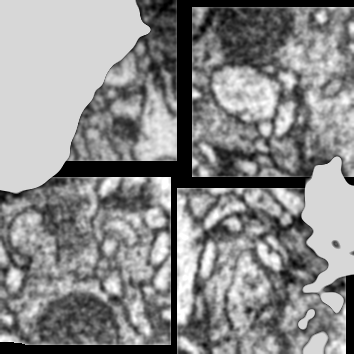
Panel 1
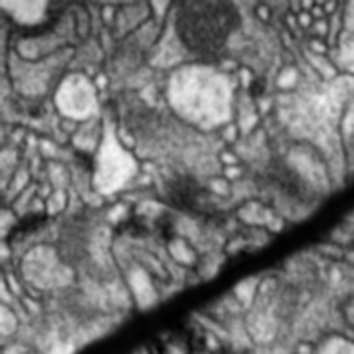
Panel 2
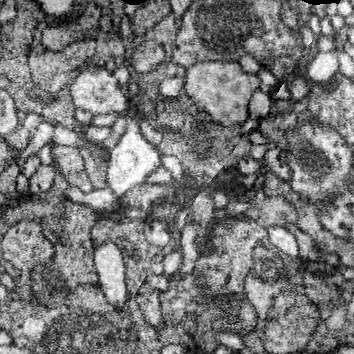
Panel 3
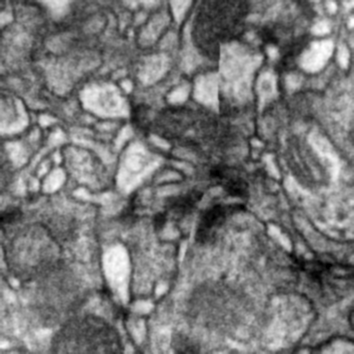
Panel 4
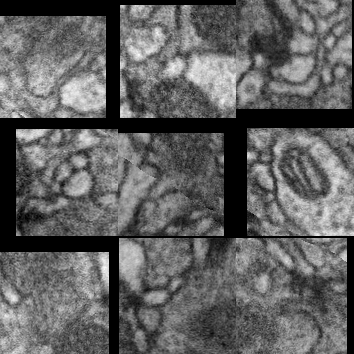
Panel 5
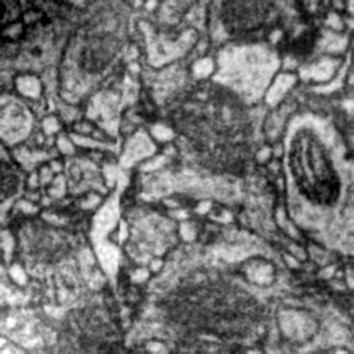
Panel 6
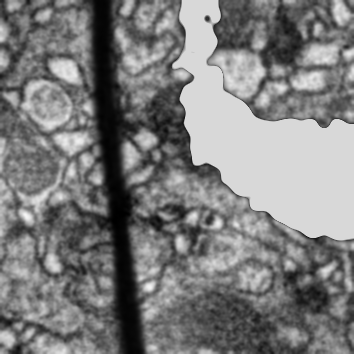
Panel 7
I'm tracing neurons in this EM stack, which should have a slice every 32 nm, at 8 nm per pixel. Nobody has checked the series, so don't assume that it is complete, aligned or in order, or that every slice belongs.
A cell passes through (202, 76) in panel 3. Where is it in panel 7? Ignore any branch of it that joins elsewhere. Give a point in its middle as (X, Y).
(234, 72)

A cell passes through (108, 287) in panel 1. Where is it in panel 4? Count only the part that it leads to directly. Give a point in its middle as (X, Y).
(114, 263)

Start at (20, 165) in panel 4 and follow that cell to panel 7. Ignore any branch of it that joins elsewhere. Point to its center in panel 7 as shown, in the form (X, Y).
(73, 143)

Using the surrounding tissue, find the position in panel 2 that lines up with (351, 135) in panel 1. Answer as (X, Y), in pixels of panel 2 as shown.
(319, 120)

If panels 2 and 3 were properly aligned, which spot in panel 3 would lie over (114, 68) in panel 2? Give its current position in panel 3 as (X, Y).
(135, 63)

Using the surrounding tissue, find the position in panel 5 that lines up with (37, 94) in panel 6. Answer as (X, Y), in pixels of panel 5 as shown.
(6, 90)

